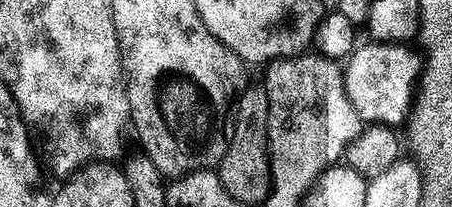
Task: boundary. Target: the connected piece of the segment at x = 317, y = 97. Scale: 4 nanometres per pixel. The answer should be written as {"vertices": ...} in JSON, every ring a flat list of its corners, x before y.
{"vertices":[[306,51,296,57,283,57,268,62,263,84,269,100,267,139,270,154,277,153,337,153,344,151,363,128,345,90,342,66,316,51]]}

